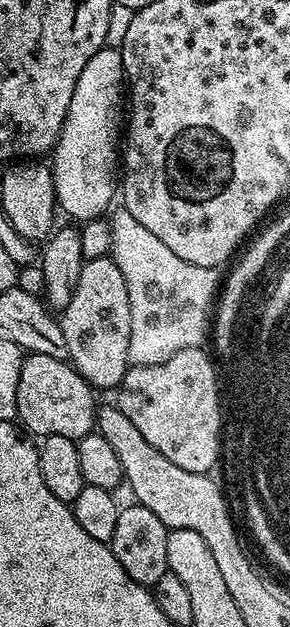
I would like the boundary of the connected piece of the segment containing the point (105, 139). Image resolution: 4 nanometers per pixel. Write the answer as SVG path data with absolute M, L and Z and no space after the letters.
M105 46L86 62L78 76L63 130L50 158L57 205L71 219L78 214L78 222L85 222L102 206L111 207L106 200L116 196L118 190L125 106L126 79L121 54L117 47Z

